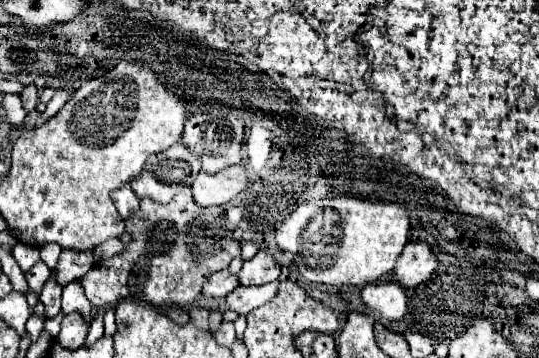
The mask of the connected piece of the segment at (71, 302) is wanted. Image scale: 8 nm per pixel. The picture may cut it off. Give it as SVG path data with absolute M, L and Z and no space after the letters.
M72 281L64 287L64 293L62 293L62 313L64 315L72 315L72 313L78 313L82 315L86 321L90 317L94 317L92 313L92 305L88 303L84 291L82 291L82 285L78 281Z

